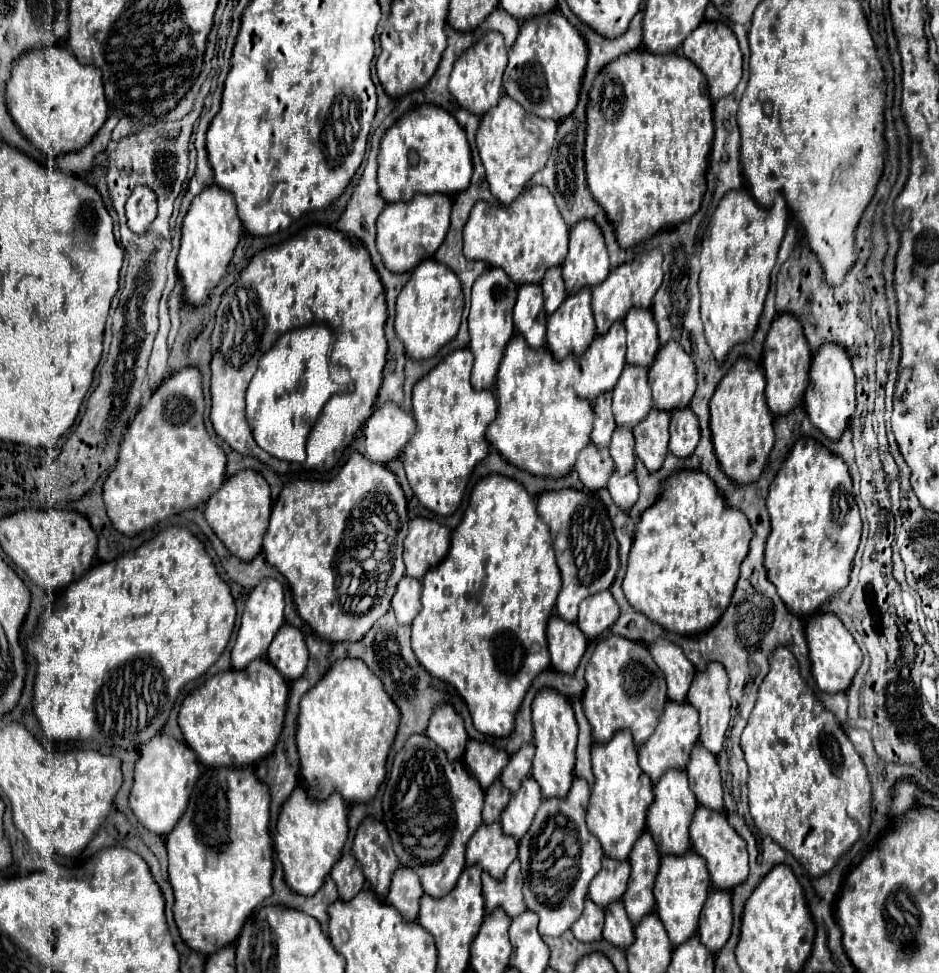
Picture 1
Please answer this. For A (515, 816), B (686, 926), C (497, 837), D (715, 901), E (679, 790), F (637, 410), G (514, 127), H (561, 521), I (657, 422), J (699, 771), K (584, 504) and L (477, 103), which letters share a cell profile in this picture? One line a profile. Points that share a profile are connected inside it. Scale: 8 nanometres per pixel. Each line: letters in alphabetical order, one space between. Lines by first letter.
A
B
C
D
E
F
G
H K
I
J
L

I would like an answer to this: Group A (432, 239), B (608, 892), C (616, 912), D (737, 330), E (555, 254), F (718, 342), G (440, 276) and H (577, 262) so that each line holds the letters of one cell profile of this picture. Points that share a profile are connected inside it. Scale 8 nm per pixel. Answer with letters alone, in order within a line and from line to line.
A
B
C
D F
E
G
H

